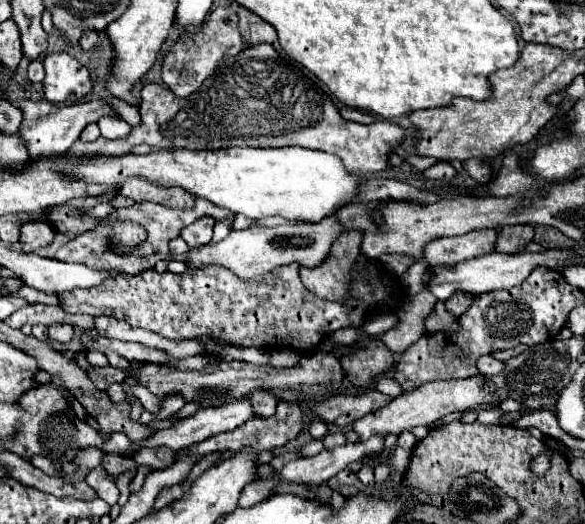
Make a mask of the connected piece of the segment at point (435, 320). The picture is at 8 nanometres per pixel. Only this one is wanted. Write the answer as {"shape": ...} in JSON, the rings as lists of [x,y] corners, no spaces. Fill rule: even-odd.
{"shape":[[[439,301],[439,303],[435,305],[435,309],[433,309],[433,313],[427,317],[425,327],[427,327],[429,333],[435,333],[435,331],[455,331],[455,333],[457,333],[459,321],[457,321],[457,317],[455,317],[453,313],[449,313],[449,311],[445,309],[445,305]]]}

